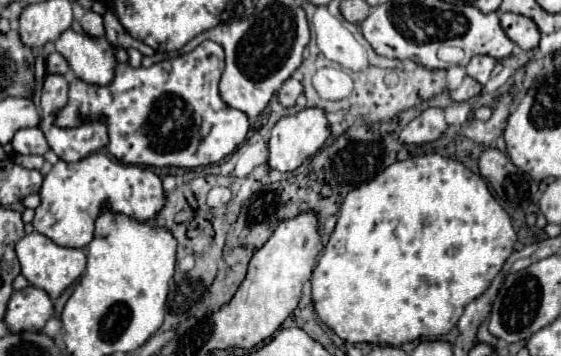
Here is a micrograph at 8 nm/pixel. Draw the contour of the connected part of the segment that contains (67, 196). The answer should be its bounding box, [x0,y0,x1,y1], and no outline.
[32,153,166,247]

